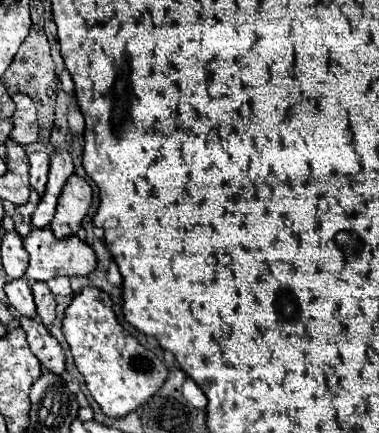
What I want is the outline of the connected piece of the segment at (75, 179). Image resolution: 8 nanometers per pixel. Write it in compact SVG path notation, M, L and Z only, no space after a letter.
M72 173L72 177L68 177L68 185L64 185L64 193L60 193L60 203L56 205L56 213L50 225L54 235L60 239L78 233L80 223L88 213L90 205L92 205L90 185L86 183L86 179Z

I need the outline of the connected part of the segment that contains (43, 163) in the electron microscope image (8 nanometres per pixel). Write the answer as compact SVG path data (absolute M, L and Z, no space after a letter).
M36 151L28 155L28 161L30 161L30 183L42 195L46 189L46 181L48 181L48 163L50 163L48 153Z

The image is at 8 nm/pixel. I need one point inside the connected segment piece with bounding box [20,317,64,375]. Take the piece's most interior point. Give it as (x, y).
(44, 346)

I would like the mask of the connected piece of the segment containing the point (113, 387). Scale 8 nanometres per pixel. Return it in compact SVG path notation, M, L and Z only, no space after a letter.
M88 285L72 299L62 321L62 333L90 395L108 417L124 417L136 411L166 381L168 369L164 363L150 349L142 347L136 337L124 331L114 315L110 295L98 287Z

